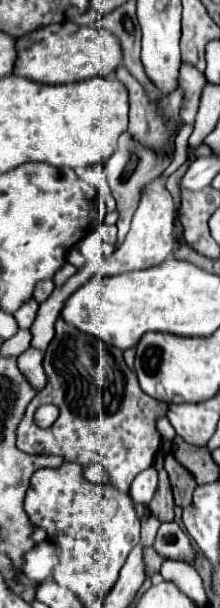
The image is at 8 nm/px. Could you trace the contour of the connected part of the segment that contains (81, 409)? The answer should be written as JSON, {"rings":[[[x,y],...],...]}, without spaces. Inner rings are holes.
{"rings":[[[62,318],[56,322],[56,336],[44,354],[42,366],[48,376],[48,384],[28,404],[24,418],[20,420],[16,428],[16,446],[26,454],[58,454],[66,462],[76,462],[82,466],[96,464],[96,462],[104,464],[104,468],[110,472],[110,484],[120,488],[122,492],[128,492],[134,476],[150,468],[154,462],[154,456],[160,448],[160,434],[156,430],[156,418],[166,414],[168,404],[142,392],[134,370],[130,370],[122,358],[122,350],[112,348],[104,344],[102,340],[96,340],[94,336],[88,336],[68,326]],[[42,404],[56,404],[60,408],[58,420],[46,430],[38,428],[32,418],[36,408]]]}

